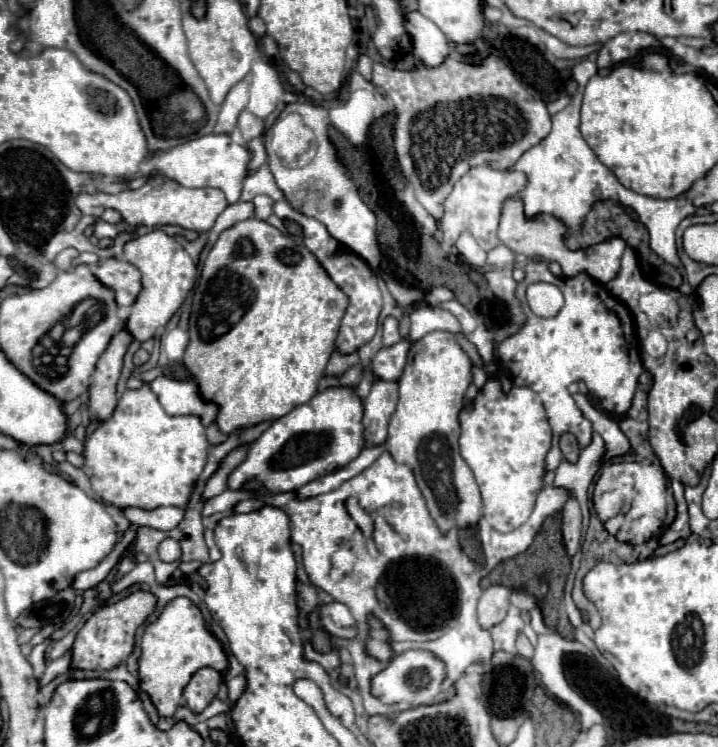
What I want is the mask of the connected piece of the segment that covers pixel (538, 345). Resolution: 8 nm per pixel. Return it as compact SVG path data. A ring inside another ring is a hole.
M532 260L532 262L526 264L524 272L526 272L526 278L518 284L516 298L522 304L526 320L524 320L522 328L516 334L512 334L502 344L498 344L496 354L498 354L498 360L502 360L502 368L510 376L514 386L528 386L542 398L546 414L548 414L548 422L550 422L550 428L552 428L552 448L546 454L546 470L556 470L558 464L562 462L562 452L558 448L558 440L560 440L560 436L564 432L574 434L578 438L580 448L586 448L592 442L590 420L574 418L574 410L576 408L574 408L572 396L568 394L568 386L572 382L580 382L582 380L582 382L586 382L588 390L594 394L594 397L598 398L603 411L608 412L608 414L626 414L630 404L632 404L632 398L634 398L634 392L636 392L636 386L638 386L638 376L644 372L644 366L640 362L640 350L638 350L636 340L634 340L632 312L622 302L612 298L608 294L606 286L600 286L586 272L580 272L580 274L576 274L572 278L556 278L546 268L546 262L534 262ZM532 282L552 282L552 284L556 284L562 290L562 294L566 298L566 304L558 312L558 316L554 316L554 318L534 316L534 312L528 308L526 296L524 296L526 286L532 284Z

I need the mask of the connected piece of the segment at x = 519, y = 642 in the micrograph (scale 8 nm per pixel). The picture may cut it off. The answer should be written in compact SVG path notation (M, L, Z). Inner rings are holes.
M520 632L518 638L516 638L516 650L518 650L518 654L524 656L524 658L532 658L532 656L534 656L534 646L530 644L530 640L528 640L522 632Z

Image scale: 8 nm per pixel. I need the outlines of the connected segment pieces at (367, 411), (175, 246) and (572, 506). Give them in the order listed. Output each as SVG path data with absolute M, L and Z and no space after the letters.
M374 380L368 398L364 400L364 446L380 446L386 440L390 416L398 404L398 384Z
M152 230L144 236L136 236L124 244L124 256L126 262L134 264L142 272L142 296L132 304L130 316L122 322L122 326L132 334L134 340L146 342L154 336L158 328L164 328L166 322L174 316L174 312L180 308L184 298L194 286L196 280L196 264L190 258L190 254L178 244L174 238L170 238L164 230Z
M568 500L562 510L562 536L568 556L574 556L576 550L580 548L580 524L582 524L582 512L578 508L578 502Z

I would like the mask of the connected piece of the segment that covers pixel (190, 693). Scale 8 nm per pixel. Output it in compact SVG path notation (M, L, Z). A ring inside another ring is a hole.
M200 668L192 680L188 682L188 686L184 688L184 700L186 706L194 712L200 714L216 696L218 688L220 688L222 676L220 672L216 672L214 668Z

